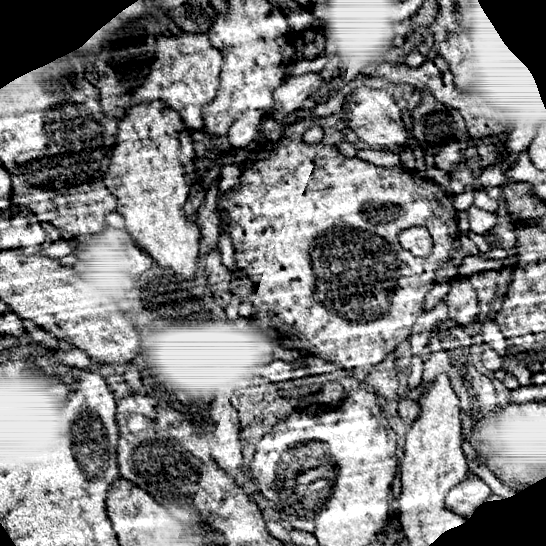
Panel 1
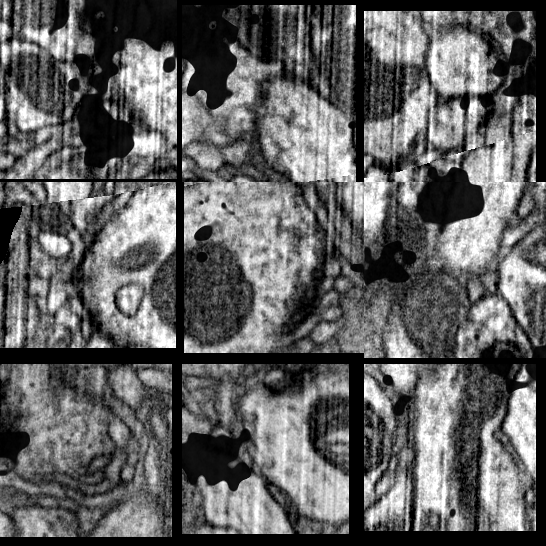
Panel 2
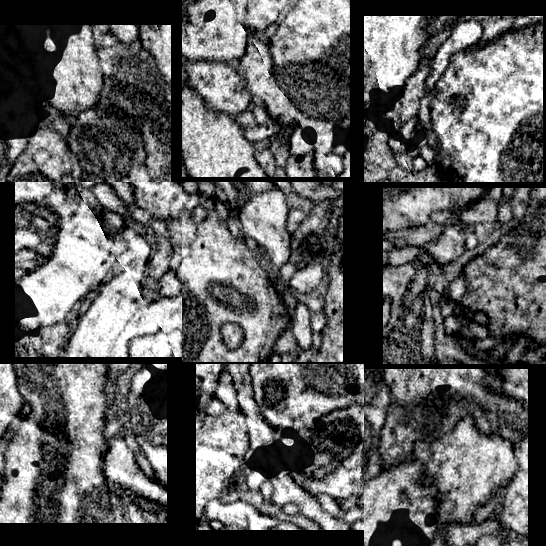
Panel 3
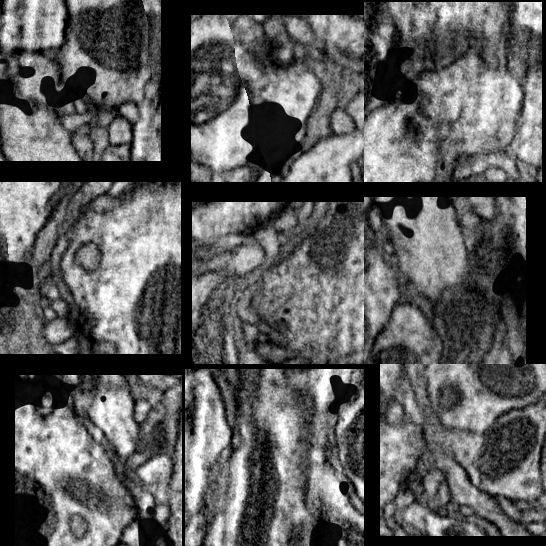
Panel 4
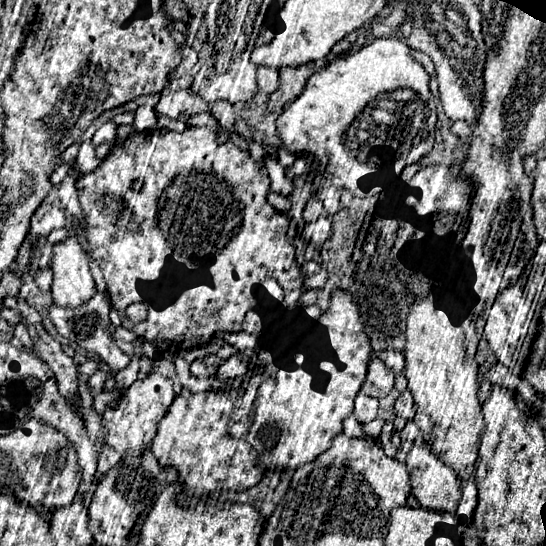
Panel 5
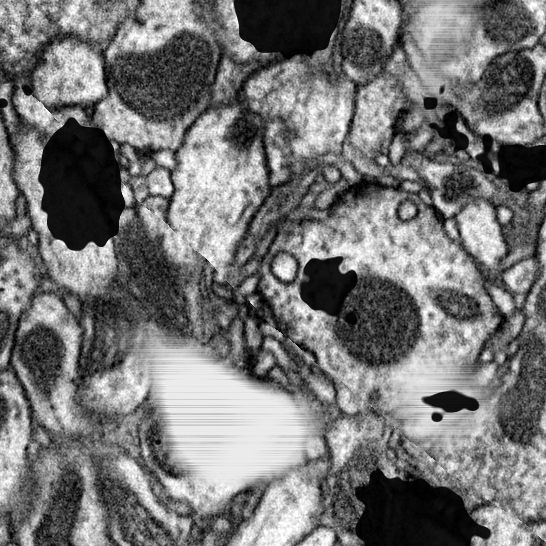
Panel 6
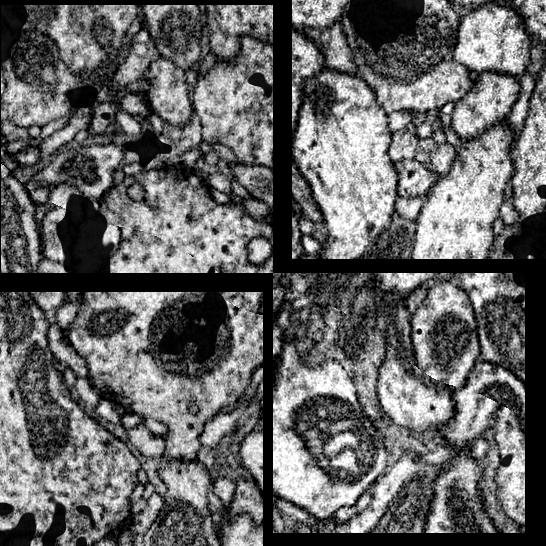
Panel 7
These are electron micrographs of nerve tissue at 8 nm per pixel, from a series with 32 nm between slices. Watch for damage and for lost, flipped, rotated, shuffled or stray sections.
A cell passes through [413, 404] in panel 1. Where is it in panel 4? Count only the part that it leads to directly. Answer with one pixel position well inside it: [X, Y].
[341, 124]

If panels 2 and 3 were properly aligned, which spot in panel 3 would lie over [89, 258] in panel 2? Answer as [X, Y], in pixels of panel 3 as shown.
[270, 293]

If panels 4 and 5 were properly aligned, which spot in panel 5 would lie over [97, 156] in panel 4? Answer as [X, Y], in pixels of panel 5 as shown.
[394, 392]

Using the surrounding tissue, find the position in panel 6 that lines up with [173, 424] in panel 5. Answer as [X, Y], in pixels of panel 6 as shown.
[341, 113]

